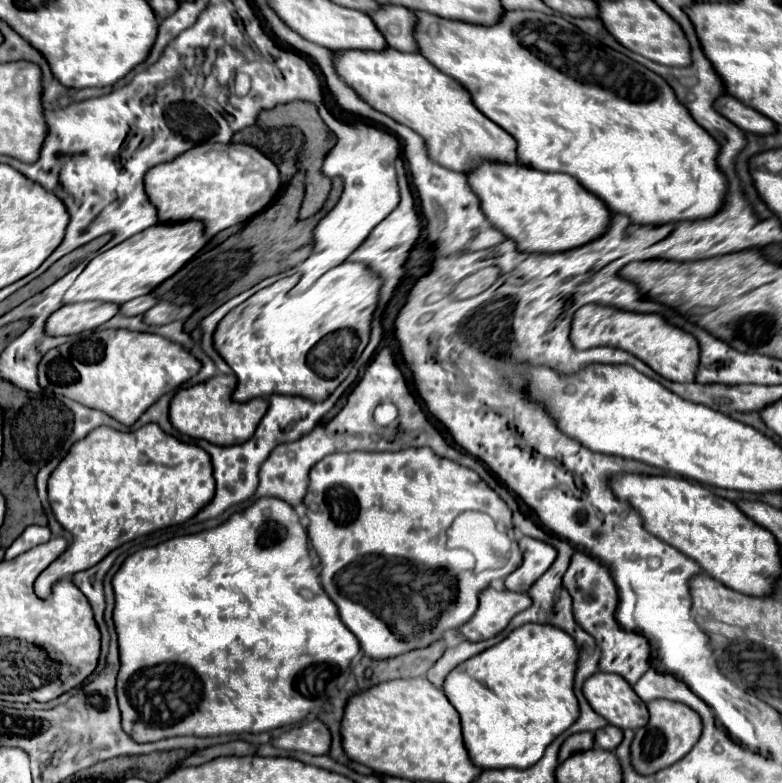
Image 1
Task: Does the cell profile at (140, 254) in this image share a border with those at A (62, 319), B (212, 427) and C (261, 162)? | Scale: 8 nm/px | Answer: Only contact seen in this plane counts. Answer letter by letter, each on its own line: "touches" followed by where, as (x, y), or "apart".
A: touches (91, 300)
B: apart
C: touches (186, 221)

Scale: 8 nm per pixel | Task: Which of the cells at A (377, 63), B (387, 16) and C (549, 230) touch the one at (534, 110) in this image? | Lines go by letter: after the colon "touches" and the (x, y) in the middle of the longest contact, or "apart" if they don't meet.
A: touches (474, 103)
B: touches (413, 30)
C: touches (574, 178)

